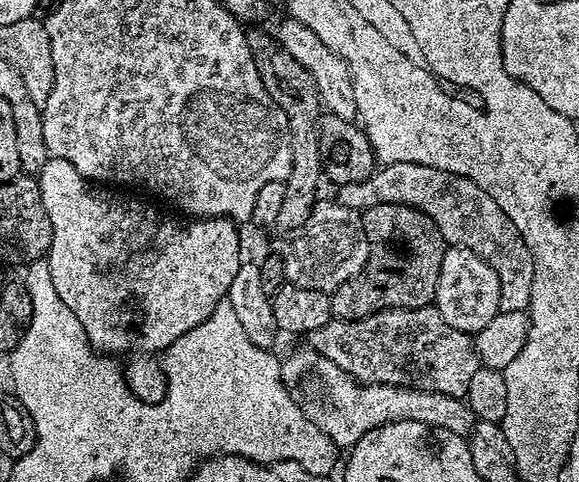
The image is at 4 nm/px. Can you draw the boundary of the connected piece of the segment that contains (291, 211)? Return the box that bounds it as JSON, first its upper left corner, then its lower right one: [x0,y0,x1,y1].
[246,28,322,232]

